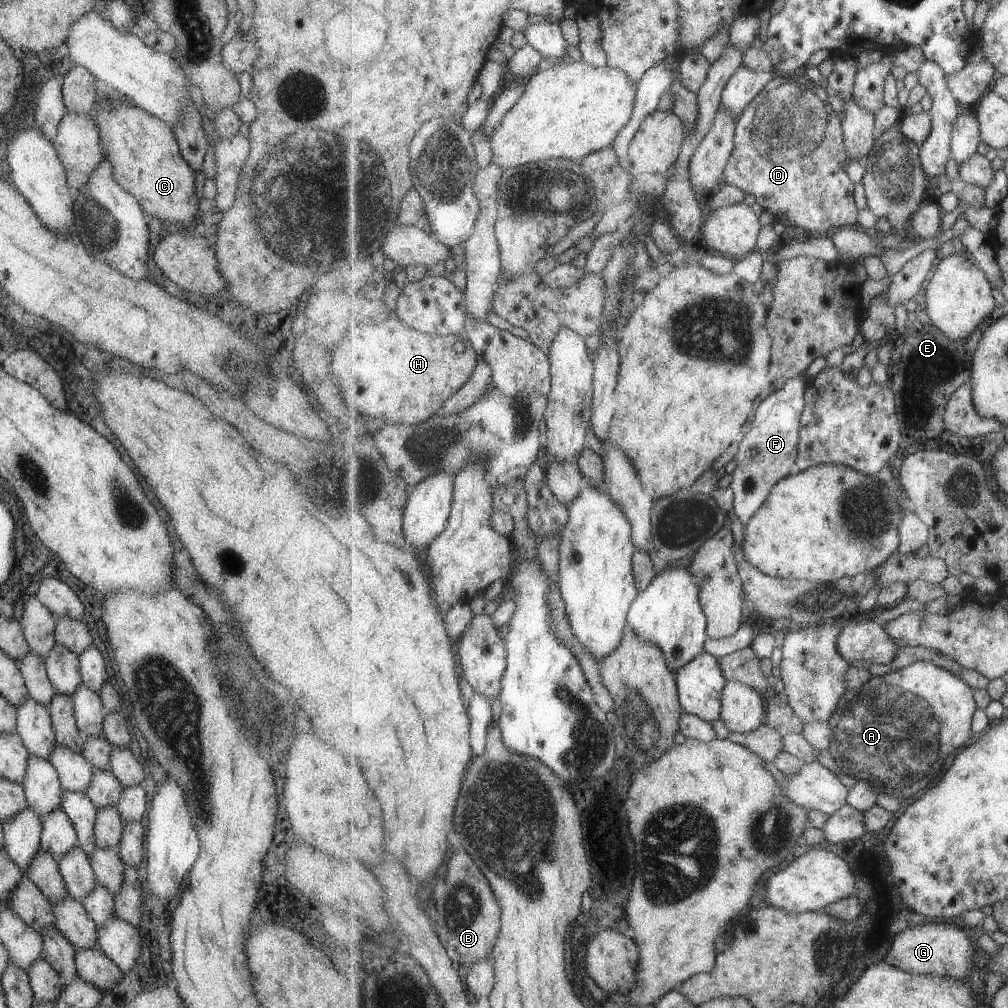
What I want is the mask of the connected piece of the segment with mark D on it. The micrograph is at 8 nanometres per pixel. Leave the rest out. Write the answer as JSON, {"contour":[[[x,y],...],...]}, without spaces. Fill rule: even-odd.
{"contour":[[[803,73],[775,74],[771,84],[753,98],[738,119],[735,151],[721,180],[725,185],[735,185],[745,194],[753,195],[763,210],[780,216],[789,230],[795,226],[811,237],[832,237],[845,227],[856,227],[860,210],[854,192],[856,183],[842,168],[844,163],[857,161],[849,156],[845,142],[841,114],[831,105],[825,84],[813,83]]]}

